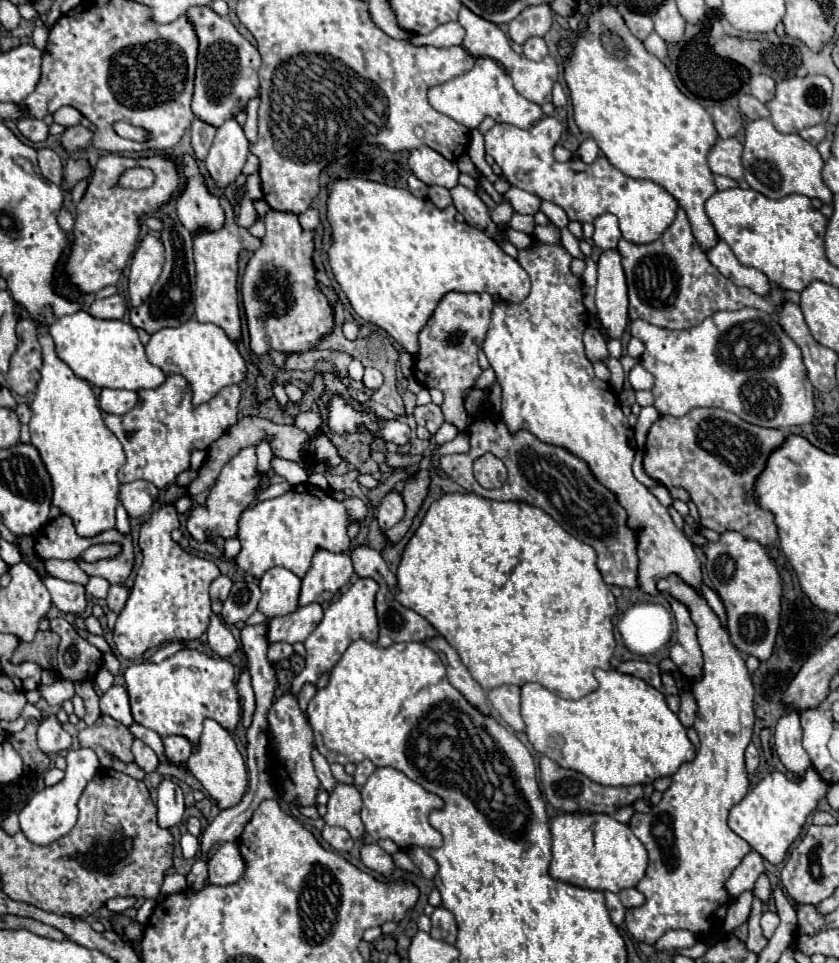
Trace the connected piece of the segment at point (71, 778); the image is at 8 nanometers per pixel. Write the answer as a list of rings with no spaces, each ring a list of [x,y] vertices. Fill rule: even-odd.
[[[69,749],[67,753],[67,771],[65,771],[65,779],[59,781],[53,787],[45,787],[43,791],[39,791],[19,813],[19,823],[21,823],[21,831],[25,833],[25,837],[35,843],[35,845],[49,845],[53,841],[57,841],[59,837],[67,835],[77,821],[77,801],[85,789],[85,785],[93,779],[93,775],[99,769],[99,759],[95,755],[93,749]]]

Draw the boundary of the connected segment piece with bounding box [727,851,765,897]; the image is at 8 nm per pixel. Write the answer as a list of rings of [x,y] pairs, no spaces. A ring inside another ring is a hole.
[[[751,851],[741,865],[733,871],[733,875],[727,881],[727,891],[731,897],[739,897],[743,891],[753,891],[757,877],[765,873],[763,857],[757,851]]]

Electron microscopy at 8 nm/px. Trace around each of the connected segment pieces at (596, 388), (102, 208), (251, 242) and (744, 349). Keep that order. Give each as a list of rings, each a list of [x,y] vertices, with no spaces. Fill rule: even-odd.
[[[535,241],[535,247],[531,251],[519,251],[517,261],[531,277],[531,293],[521,303],[505,303],[497,299],[497,305],[491,315],[487,339],[483,343],[483,351],[497,375],[499,385],[503,387],[503,409],[501,409],[503,423],[507,425],[511,433],[525,429],[547,445],[557,445],[557,447],[567,449],[569,453],[573,453],[575,457],[583,459],[589,465],[593,477],[603,487],[615,493],[619,505],[627,511],[629,529],[635,531],[637,557],[639,557],[637,581],[639,581],[641,591],[649,595],[663,595],[663,591],[657,589],[657,583],[661,579],[667,579],[669,575],[677,575],[681,581],[685,581],[689,587],[701,593],[703,575],[701,575],[701,563],[693,551],[693,543],[685,537],[683,531],[675,527],[667,507],[663,507],[655,499],[655,495],[651,495],[649,489],[633,477],[631,473],[631,465],[635,457],[633,429],[621,411],[619,399],[609,387],[603,387],[603,383],[593,373],[591,361],[585,357],[581,335],[583,335],[589,315],[583,305],[581,281],[575,275],[571,275],[571,269],[569,269],[569,263],[571,263],[569,253],[557,243],[541,245]]]
[[[105,155],[99,159],[93,169],[93,177],[83,199],[77,205],[75,215],[75,243],[71,249],[71,257],[67,261],[65,273],[67,277],[83,291],[97,293],[107,285],[115,285],[123,267],[133,257],[137,235],[139,235],[139,219],[143,219],[149,211],[155,211],[159,205],[167,203],[175,189],[181,185],[175,163],[165,157],[149,157],[149,159],[127,159],[123,155]],[[147,167],[155,175],[155,183],[147,189],[125,189],[119,185],[119,177],[127,169]]]
[[[221,195],[221,207],[225,211],[225,225],[219,231],[199,229],[193,233],[193,257],[197,269],[197,285],[195,285],[195,317],[201,323],[215,323],[219,325],[231,341],[239,339],[241,335],[241,321],[239,321],[239,303],[237,303],[237,261],[241,249],[255,251],[261,241],[251,237],[247,229],[239,227],[235,221],[235,211],[231,201]]]
[[[753,307],[723,311],[707,317],[697,327],[681,331],[661,329],[647,321],[631,321],[629,329],[633,337],[639,337],[645,343],[645,353],[639,361],[655,377],[653,397],[659,415],[683,417],[695,407],[721,407],[739,415],[747,423],[773,429],[789,429],[793,425],[805,425],[813,419],[813,385],[809,381],[807,387],[807,369],[803,365],[803,355],[799,353],[795,341],[787,337],[777,317],[765,311]]]

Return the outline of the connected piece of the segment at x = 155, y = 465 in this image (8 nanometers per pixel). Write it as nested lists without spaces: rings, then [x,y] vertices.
[[[169,375],[167,381],[157,389],[151,389],[151,391],[141,389],[139,391],[139,403],[129,413],[125,413],[125,415],[105,415],[105,425],[121,441],[121,445],[125,449],[125,457],[127,457],[125,465],[119,469],[119,481],[129,483],[129,481],[135,481],[135,479],[145,479],[145,481],[151,481],[153,485],[157,485],[159,489],[171,485],[177,479],[177,475],[189,467],[189,455],[191,455],[193,449],[207,449],[229,427],[233,427],[237,423],[239,395],[241,395],[239,387],[229,385],[229,387],[223,387],[207,403],[201,403],[199,407],[195,407],[193,401],[191,401],[193,399],[191,387],[189,387],[189,383],[183,375]]]

